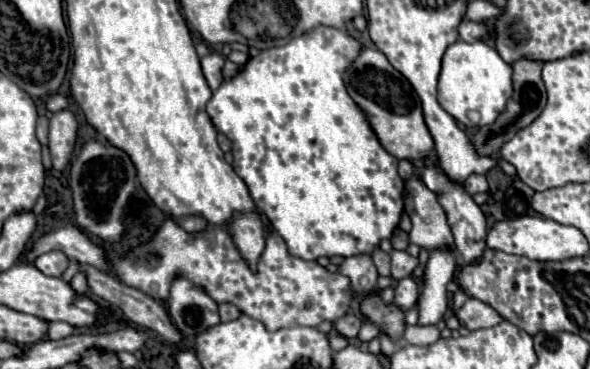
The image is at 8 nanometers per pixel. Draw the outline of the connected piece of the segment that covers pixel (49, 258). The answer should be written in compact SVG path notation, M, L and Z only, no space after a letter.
M57 250L47 252L47 254L41 254L33 262L33 266L37 270L41 270L45 276L61 276L65 272L67 264L69 264L69 258L63 252L57 252Z

